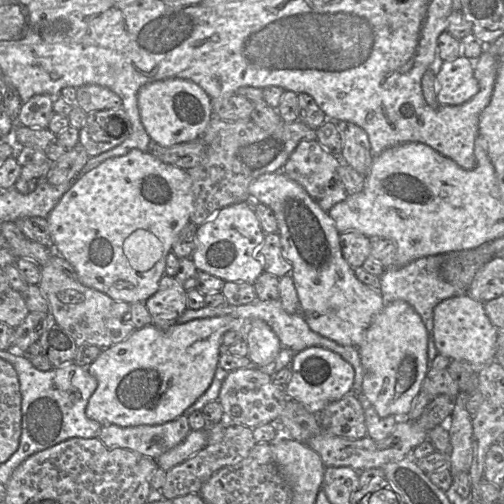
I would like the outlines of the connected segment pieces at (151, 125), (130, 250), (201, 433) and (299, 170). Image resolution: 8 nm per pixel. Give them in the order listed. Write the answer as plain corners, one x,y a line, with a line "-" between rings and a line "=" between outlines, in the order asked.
168,78
143,85
138,91
140,120
150,139
163,147
199,139
210,123
211,97
193,81
=
137,229
124,240
123,251
130,266
138,272
144,272
161,258
162,245
160,238
149,230
=
206,429
190,430
180,444
162,454
155,461
159,468
168,471
192,457
207,445
=
303,140
288,158
282,172
302,186
321,209
328,212
335,204
348,196
338,173
339,166
340,157
330,154
317,140

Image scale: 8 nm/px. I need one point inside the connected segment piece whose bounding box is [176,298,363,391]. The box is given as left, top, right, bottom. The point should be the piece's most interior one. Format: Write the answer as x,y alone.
292,330

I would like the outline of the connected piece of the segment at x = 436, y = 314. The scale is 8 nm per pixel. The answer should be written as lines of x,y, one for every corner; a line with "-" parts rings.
457,295
438,303
433,310
433,336
439,354
451,360
468,362
474,369
482,369
495,360
498,329
487,317
484,304
468,295

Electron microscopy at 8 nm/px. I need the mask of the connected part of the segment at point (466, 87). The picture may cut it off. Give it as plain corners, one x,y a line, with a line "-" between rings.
464,56
437,63
434,69
437,100
441,106
458,106
470,101
479,91
474,62

